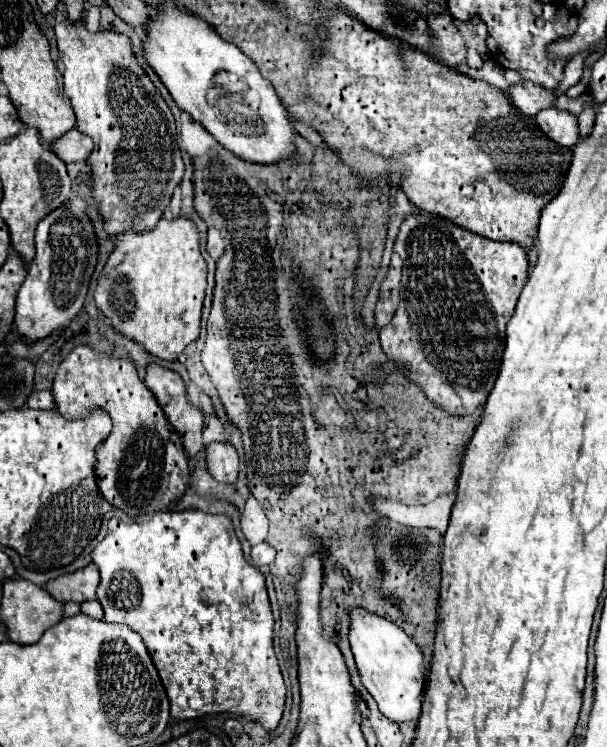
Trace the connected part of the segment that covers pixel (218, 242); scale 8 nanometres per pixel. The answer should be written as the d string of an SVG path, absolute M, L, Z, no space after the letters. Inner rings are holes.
M211 230L207 236L207 252L211 258L221 258L225 252L225 240L217 230Z

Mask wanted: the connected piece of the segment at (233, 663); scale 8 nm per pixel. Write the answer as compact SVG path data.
M191 508L191 510L183 510L183 512L157 512L149 520L133 522L133 524L125 524L117 518L111 518L107 536L95 546L91 556L93 556L93 562L97 564L99 572L101 572L101 584L97 588L97 598L105 610L105 620L129 624L133 630L137 630L141 634L141 638L145 640L147 650L149 650L149 654L151 654L151 658L159 670L159 676L163 680L167 696L171 700L171 718L189 720L189 718L197 718L197 716L213 714L213 712L229 712L229 714L243 712L243 714L251 714L255 720L259 720L269 730L273 730L279 724L281 714L283 714L283 706L285 706L287 690L285 690L283 676L281 676L277 656L273 650L273 624L275 622L273 622L271 604L267 598L265 576L245 560L243 550L241 550L241 542L235 536L233 522L229 516L209 514L209 512Z

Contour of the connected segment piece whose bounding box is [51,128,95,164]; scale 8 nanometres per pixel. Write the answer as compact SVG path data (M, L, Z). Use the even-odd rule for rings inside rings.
M71 130L65 138L61 138L51 150L63 160L63 162L85 162L89 154L93 152L93 140L79 130Z

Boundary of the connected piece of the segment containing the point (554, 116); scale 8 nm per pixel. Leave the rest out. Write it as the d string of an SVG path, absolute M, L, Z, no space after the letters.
M547 108L547 110L537 112L533 118L535 118L535 124L541 128L541 132L561 146L571 148L571 144L579 140L577 118L569 112Z

